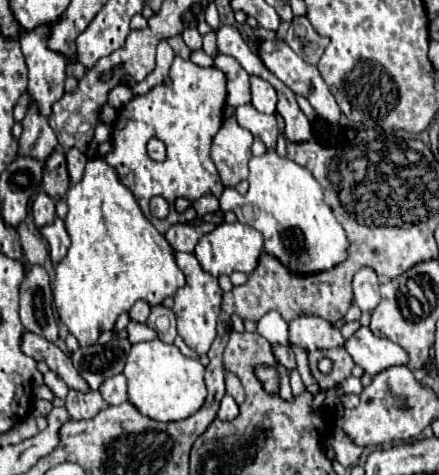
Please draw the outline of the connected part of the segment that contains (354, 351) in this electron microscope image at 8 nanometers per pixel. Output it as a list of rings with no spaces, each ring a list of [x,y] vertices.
[[[360,327],[350,339],[346,339],[344,349],[368,375],[376,375],[392,365],[408,363],[408,355],[400,345],[390,339],[378,339],[368,327]]]

